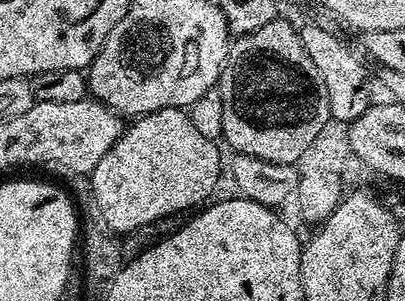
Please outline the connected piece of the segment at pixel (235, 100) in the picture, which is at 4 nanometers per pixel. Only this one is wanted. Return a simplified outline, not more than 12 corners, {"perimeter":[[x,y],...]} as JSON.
{"perimeter":[[301,32],[231,44],[222,137],[294,165],[332,121]]}

